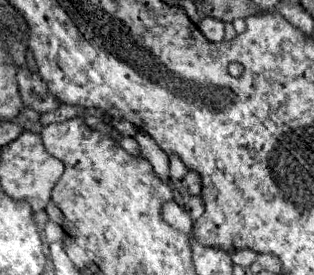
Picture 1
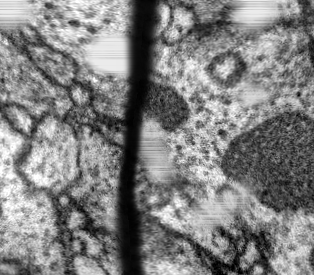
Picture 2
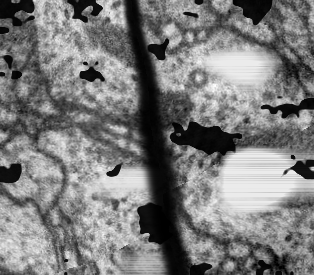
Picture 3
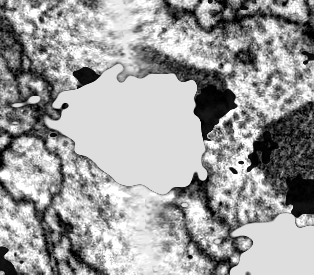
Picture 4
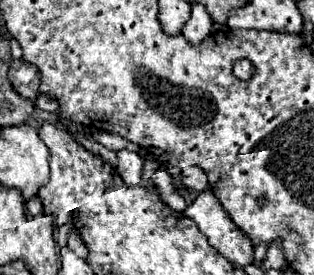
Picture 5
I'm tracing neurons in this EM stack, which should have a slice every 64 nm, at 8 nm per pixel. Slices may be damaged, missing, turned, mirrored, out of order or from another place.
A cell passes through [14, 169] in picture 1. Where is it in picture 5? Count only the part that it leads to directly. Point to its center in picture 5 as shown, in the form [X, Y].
[21, 159]

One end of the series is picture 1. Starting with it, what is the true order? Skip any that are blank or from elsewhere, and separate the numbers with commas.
1, 3, 4, 5, 2

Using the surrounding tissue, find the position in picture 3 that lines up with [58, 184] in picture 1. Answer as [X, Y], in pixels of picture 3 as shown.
[61, 190]

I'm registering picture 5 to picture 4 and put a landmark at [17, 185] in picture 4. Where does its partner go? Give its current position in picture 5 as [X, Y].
[11, 177]

